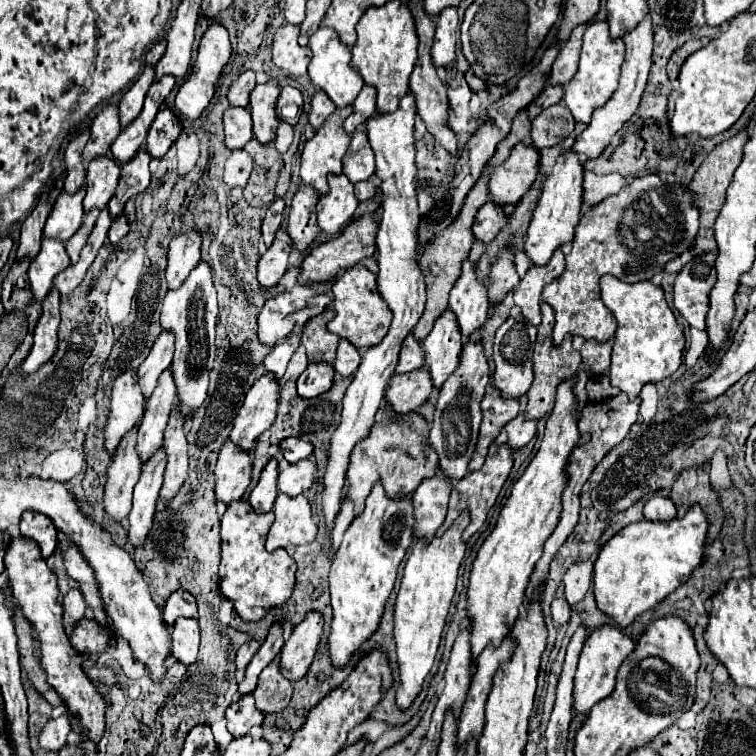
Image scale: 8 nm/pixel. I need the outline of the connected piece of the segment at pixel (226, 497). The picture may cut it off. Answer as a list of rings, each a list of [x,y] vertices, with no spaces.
[[[228,441],[222,447],[214,469],[216,503],[230,505],[232,501],[240,501],[250,485],[250,473],[252,461],[248,451],[242,451],[232,441]]]

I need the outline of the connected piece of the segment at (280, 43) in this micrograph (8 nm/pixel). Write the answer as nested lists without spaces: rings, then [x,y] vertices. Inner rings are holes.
[[[282,25],[274,33],[272,43],[272,63],[294,77],[306,75],[310,61],[308,47],[298,45],[298,33],[300,33],[298,25]]]

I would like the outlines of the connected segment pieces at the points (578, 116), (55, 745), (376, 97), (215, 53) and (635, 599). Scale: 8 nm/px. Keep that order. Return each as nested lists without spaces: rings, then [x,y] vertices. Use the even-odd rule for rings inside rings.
[[[592,21],[588,23],[584,37],[582,37],[582,51],[580,51],[580,61],[578,61],[578,71],[572,77],[572,81],[568,81],[568,85],[564,85],[564,105],[572,111],[574,119],[580,123],[586,123],[592,119],[594,109],[602,107],[612,93],[618,87],[618,77],[620,77],[620,65],[624,61],[624,41],[612,41],[610,39],[610,31],[608,31],[608,23],[606,21]]]
[[[64,713],[58,719],[50,719],[38,735],[38,747],[48,749],[48,751],[58,751],[60,747],[64,747],[66,735],[70,731],[72,731],[72,727],[70,727],[70,715],[68,713]]]
[[[388,1],[382,7],[372,7],[360,17],[356,23],[356,33],[358,41],[352,47],[352,67],[360,73],[364,79],[364,87],[360,95],[356,97],[352,105],[350,117],[344,121],[344,131],[352,135],[358,125],[366,123],[368,117],[376,113],[392,113],[400,99],[408,93],[410,89],[410,73],[416,63],[416,47],[418,47],[418,37],[416,37],[416,27],[412,13],[406,5],[400,1]],[[372,87],[376,89],[372,89]]]
[[[210,23],[210,27],[206,29],[206,33],[202,35],[200,39],[200,45],[198,45],[198,53],[196,53],[196,61],[192,65],[192,71],[188,73],[188,77],[184,79],[184,83],[180,85],[178,89],[178,95],[176,95],[176,109],[186,115],[188,119],[198,119],[200,113],[208,107],[212,95],[214,95],[214,87],[216,87],[216,81],[222,73],[222,67],[228,63],[230,59],[230,41],[228,41],[228,31],[224,25],[220,23]]]
[[[652,497],[644,507],[644,519],[620,529],[600,549],[594,563],[594,595],[598,609],[610,615],[620,627],[628,627],[636,615],[652,609],[678,589],[706,557],[708,517],[702,507],[692,505],[682,519],[674,517],[676,505],[670,497]]]

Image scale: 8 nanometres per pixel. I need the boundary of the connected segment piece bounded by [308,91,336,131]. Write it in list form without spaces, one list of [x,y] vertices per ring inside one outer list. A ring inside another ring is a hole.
[[[316,91],[314,99],[312,99],[312,109],[310,109],[310,113],[308,113],[308,121],[310,121],[312,129],[318,131],[320,125],[324,123],[324,119],[326,119],[332,111],[336,111],[336,107],[332,105],[332,101],[330,101],[322,91]]]

